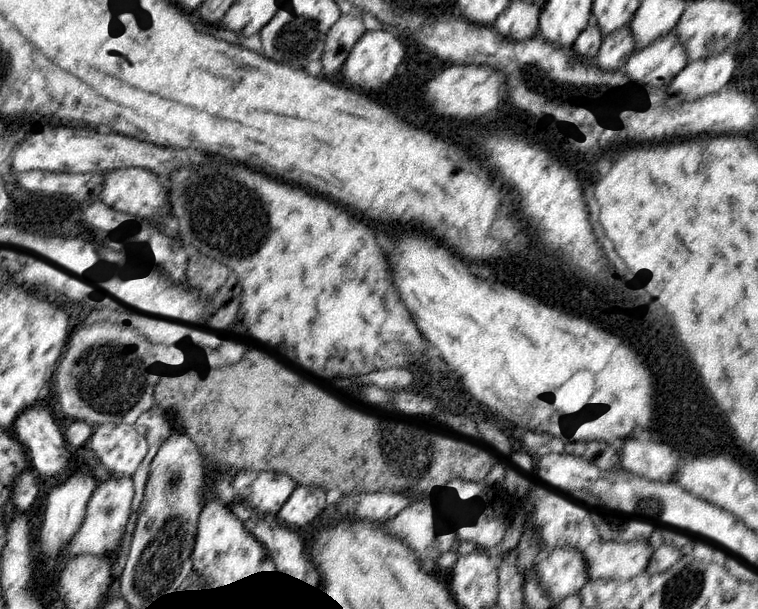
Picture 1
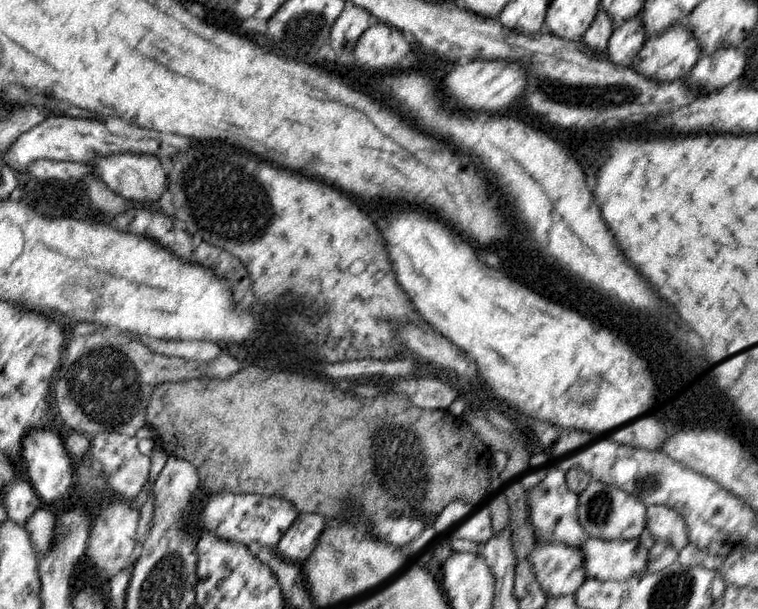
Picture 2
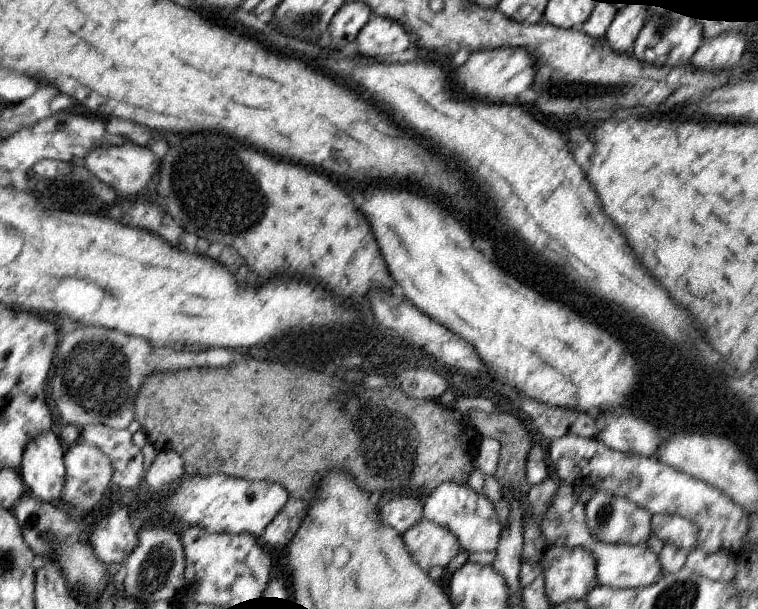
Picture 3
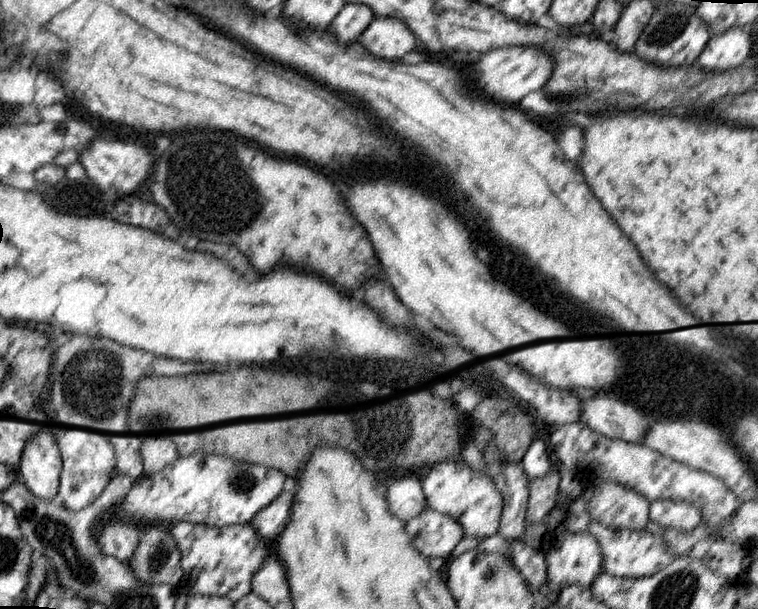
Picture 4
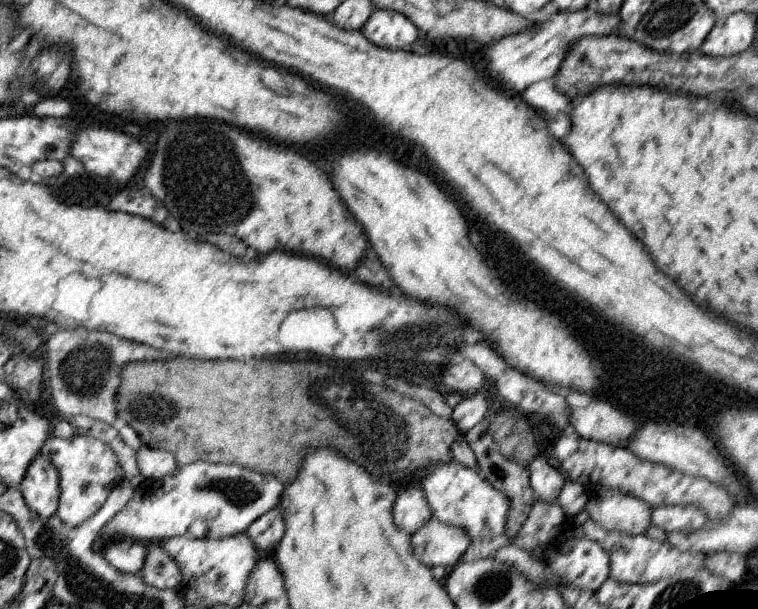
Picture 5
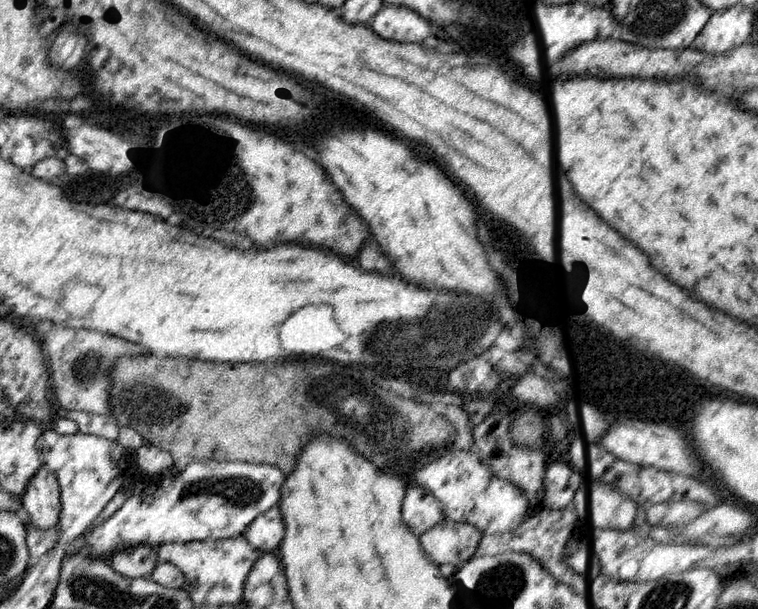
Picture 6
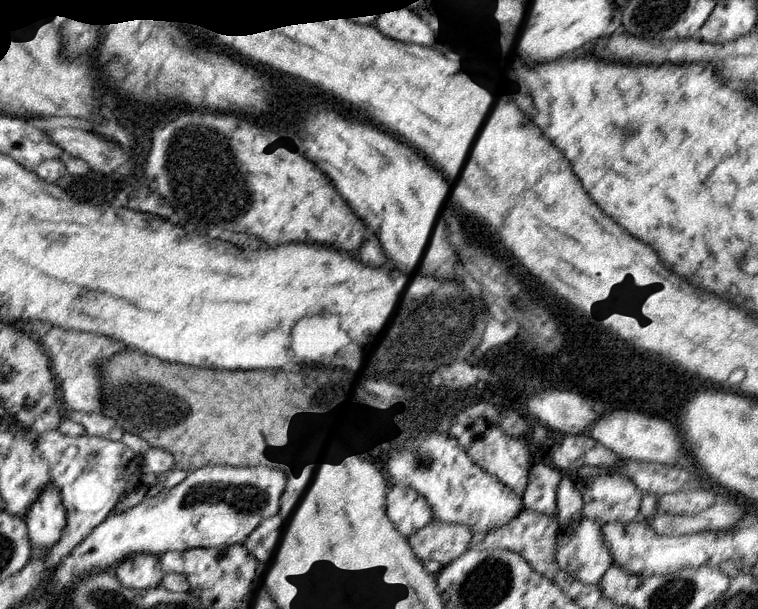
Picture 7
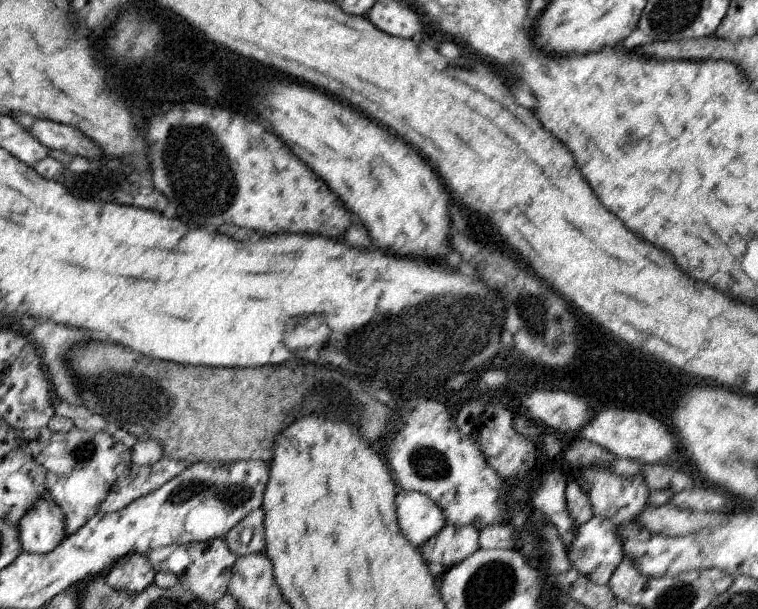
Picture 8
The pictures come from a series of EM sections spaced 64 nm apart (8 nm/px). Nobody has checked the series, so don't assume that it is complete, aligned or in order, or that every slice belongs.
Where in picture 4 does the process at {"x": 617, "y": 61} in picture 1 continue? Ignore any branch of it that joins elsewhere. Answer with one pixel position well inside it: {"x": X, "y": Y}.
{"x": 637, "y": 14}

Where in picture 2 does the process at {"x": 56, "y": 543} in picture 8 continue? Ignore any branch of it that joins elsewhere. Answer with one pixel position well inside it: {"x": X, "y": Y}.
{"x": 47, "y": 465}

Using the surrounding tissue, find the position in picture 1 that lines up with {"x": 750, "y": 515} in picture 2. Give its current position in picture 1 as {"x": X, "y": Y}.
{"x": 749, "y": 538}

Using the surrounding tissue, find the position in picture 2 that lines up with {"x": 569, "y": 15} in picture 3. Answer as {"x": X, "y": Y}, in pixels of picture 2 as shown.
{"x": 572, "y": 20}

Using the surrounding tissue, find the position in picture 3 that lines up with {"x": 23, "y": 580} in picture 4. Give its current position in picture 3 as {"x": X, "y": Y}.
{"x": 24, "y": 586}

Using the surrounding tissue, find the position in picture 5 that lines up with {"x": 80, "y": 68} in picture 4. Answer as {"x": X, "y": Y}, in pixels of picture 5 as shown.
{"x": 80, "y": 65}

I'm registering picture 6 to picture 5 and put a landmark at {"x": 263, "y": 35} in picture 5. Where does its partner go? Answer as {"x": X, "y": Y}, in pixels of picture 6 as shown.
{"x": 266, "y": 35}

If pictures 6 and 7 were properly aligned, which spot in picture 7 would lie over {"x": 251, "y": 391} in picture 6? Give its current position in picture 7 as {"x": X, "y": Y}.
{"x": 258, "y": 396}

